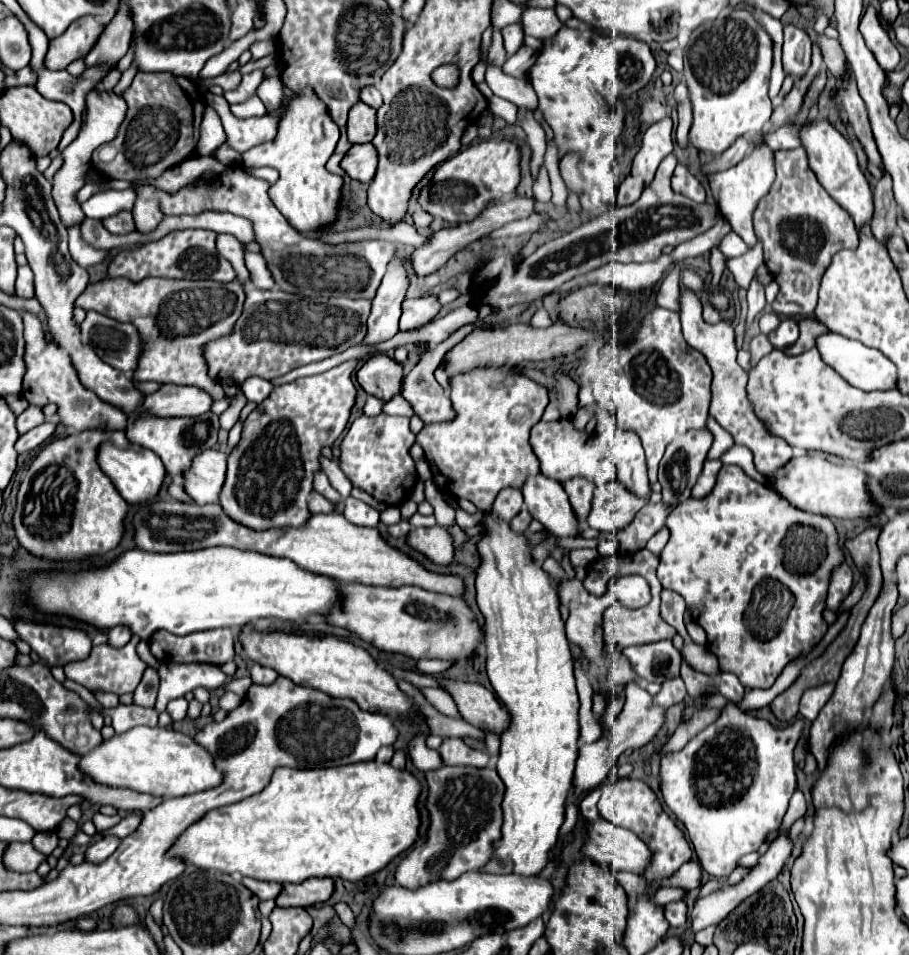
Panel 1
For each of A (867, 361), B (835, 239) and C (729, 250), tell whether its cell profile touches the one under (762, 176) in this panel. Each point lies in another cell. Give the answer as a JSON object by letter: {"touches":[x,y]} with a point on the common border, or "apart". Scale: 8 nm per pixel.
{"A":"apart","B":{"touches":[763,196]},"C":{"touches":[741,238]}}

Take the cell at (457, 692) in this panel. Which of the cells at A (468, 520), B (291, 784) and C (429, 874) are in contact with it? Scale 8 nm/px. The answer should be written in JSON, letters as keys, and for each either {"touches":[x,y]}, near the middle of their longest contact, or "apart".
{"A":"apart","B":"apart","C":"apart"}

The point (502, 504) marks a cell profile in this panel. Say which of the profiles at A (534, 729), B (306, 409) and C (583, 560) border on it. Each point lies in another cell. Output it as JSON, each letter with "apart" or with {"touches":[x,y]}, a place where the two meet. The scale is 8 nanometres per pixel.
{"A":{"touches":[497,518]},"B":"apart","C":"apart"}

